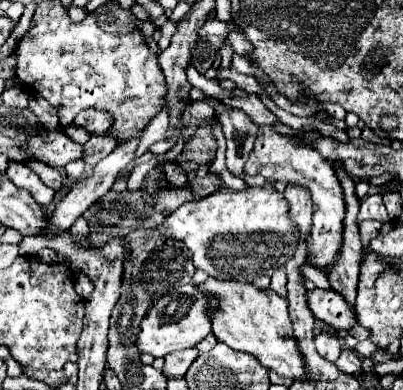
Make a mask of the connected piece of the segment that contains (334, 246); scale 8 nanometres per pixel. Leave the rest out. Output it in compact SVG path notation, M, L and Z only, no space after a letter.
M259 127L257 139L255 139L255 149L251 151L247 163L245 163L245 173L247 175L263 175L269 181L283 181L283 183L301 183L303 187L309 187L311 195L313 195L313 225L311 225L311 233L307 237L307 253L309 253L309 261L307 265L323 271L327 275L327 271L331 269L331 265L337 263L341 247L343 247L343 219L345 219L345 195L339 183L339 177L335 173L335 169L331 167L331 163L325 163L325 159L321 159L321 155L317 155L317 151L313 151L311 147L303 145L301 139L297 137L283 137L277 135L273 131L273 127Z

